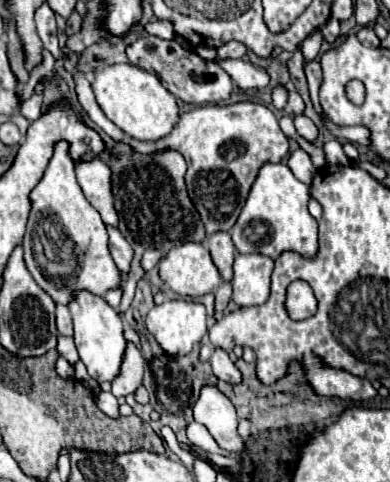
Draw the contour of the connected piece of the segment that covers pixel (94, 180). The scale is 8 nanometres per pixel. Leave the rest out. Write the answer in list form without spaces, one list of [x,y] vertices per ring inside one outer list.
[[[101,158],[93,160],[79,160],[75,162],[77,182],[85,194],[85,198],[91,202],[91,206],[101,214],[103,222],[117,226],[117,214],[113,208],[111,198],[111,170]]]

